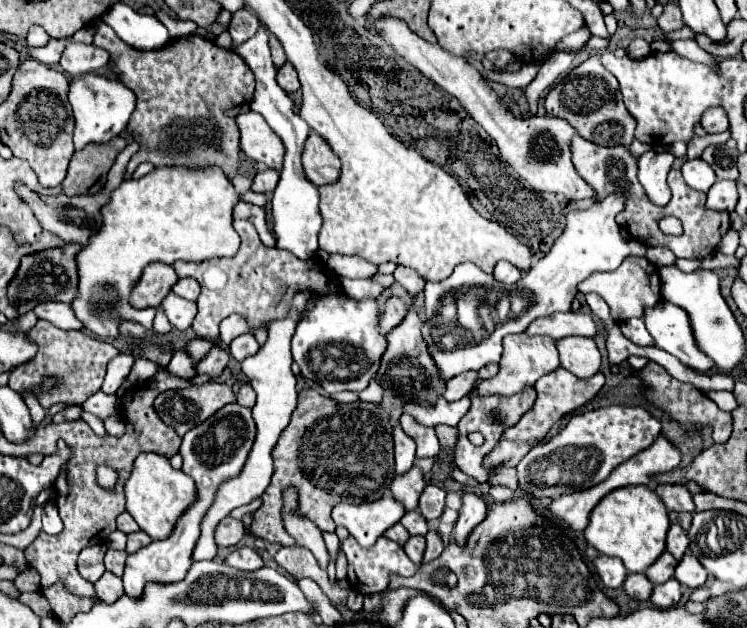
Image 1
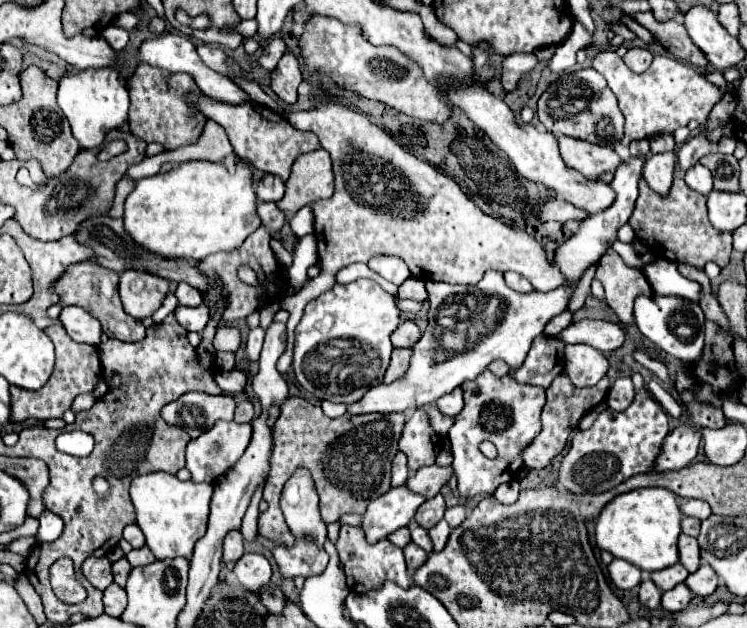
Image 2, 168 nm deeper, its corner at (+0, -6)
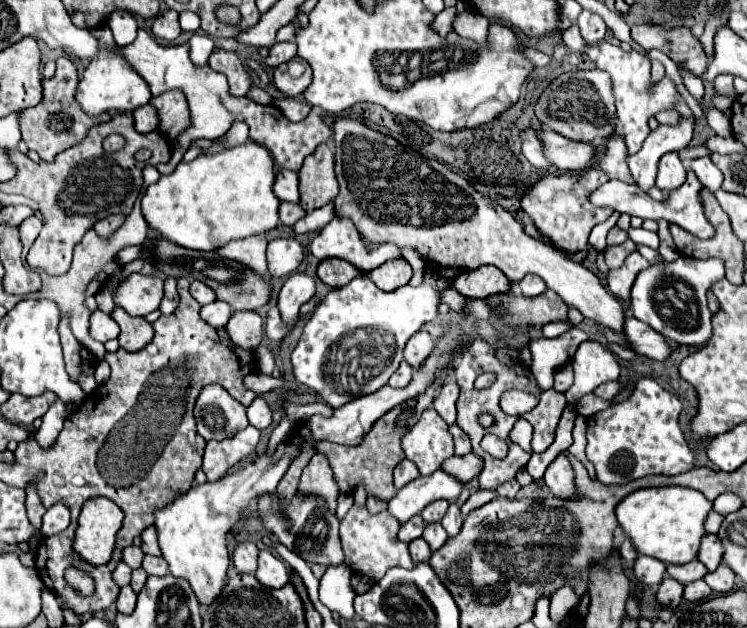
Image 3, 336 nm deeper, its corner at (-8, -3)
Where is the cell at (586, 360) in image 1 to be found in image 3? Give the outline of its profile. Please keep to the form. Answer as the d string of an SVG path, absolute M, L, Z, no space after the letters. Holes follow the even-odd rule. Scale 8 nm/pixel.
M584 341L574 359L574 385L566 391L566 401L568 403L578 403L584 395L592 393L598 385L616 381L620 377L620 365L616 363L614 355L604 349L596 341Z

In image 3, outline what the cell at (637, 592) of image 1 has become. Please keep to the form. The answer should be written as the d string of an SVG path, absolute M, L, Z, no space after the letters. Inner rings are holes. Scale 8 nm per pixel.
M666 575L664 581L662 581L660 587L658 587L658 601L660 601L662 605L676 607L676 605L682 601L682 593L684 593L684 585Z

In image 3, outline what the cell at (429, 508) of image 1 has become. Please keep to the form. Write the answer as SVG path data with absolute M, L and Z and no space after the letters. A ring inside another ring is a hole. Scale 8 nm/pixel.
M434 501L434 503L430 503L420 515L422 515L422 519L424 519L426 523L436 523L436 521L440 521L440 519L444 517L446 509L448 509L448 503L446 503L446 501Z

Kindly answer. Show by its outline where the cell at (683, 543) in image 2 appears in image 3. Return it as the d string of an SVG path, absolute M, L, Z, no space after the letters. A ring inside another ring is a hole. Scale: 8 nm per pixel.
M706 535L700 545L700 555L698 559L708 567L708 571L716 571L724 555L724 547L716 535Z

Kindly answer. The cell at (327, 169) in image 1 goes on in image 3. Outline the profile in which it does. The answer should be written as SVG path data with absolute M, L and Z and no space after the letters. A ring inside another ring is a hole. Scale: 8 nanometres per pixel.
M322 143L314 155L304 159L300 177L300 207L314 211L334 201L338 195L338 181L334 175L334 155L326 143Z

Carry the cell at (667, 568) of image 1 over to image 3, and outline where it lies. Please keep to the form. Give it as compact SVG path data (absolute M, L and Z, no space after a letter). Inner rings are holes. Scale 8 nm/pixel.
M694 559L686 565L668 565L668 575L674 577L676 581L684 583L684 585L702 579L706 573L708 573L708 569L698 559Z

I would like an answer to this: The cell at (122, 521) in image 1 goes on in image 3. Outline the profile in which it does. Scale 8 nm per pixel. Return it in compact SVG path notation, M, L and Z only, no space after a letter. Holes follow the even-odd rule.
M148 527L148 529L142 533L142 551L144 551L146 555L154 555L154 557L160 557L160 555L162 555L160 545L158 545L156 527Z

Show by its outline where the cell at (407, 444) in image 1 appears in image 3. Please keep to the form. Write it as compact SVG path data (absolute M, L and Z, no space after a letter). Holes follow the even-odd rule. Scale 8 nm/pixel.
M404 459L402 463L398 463L398 467L396 467L396 471L394 471L394 485L396 485L396 489L402 489L406 483L414 481L418 475L420 475L420 473L418 473L416 465L414 465L412 461Z

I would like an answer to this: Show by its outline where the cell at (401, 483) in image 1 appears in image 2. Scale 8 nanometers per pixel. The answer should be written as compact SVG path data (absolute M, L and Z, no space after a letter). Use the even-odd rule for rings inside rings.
M436 464L424 466L424 468L420 468L412 478L406 480L406 486L408 486L412 492L424 496L424 498L432 498L432 496L436 496L436 494L440 492L440 488L448 482L448 478L450 478L452 474L454 474L454 472L452 472L450 466L446 466L446 468L436 466Z

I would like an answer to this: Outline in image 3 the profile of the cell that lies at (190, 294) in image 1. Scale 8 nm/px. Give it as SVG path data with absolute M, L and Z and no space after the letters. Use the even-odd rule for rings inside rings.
M192 281L190 285L190 291L192 291L192 297L200 303L200 305L208 305L212 301L216 301L216 293L202 281Z

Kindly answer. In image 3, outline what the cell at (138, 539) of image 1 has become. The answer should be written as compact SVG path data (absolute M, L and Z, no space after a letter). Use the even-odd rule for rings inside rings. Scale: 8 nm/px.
M146 555L144 557L144 563L142 563L144 571L148 575L166 575L168 573L168 563L162 559L162 557L152 557L152 555Z

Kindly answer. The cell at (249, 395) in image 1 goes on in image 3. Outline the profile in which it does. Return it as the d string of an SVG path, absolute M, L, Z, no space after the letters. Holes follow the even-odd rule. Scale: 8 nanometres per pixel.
M256 397L246 411L248 411L250 425L254 425L256 429L266 429L272 423L272 411L262 397Z

